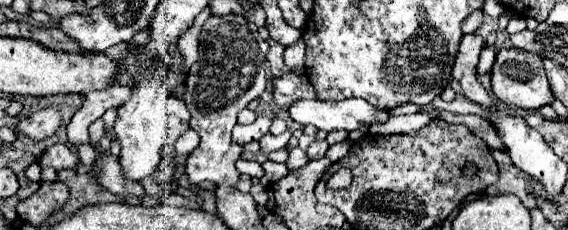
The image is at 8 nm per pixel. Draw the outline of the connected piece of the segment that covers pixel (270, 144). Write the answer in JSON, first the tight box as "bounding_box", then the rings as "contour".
{"bounding_box":[260,133,290,155],"contour":[[[266,133],[266,135],[260,139],[260,151],[262,151],[264,155],[268,155],[268,153],[272,153],[272,151],[276,151],[276,149],[282,149],[282,147],[286,147],[288,141],[290,141],[288,137],[290,137],[288,133],[279,136]]]}

